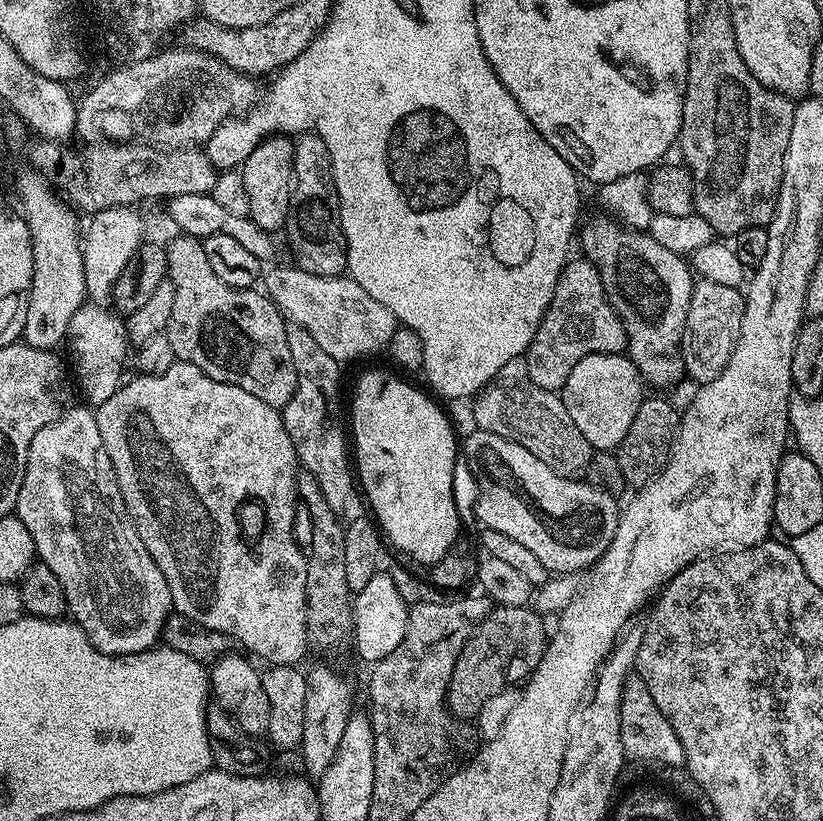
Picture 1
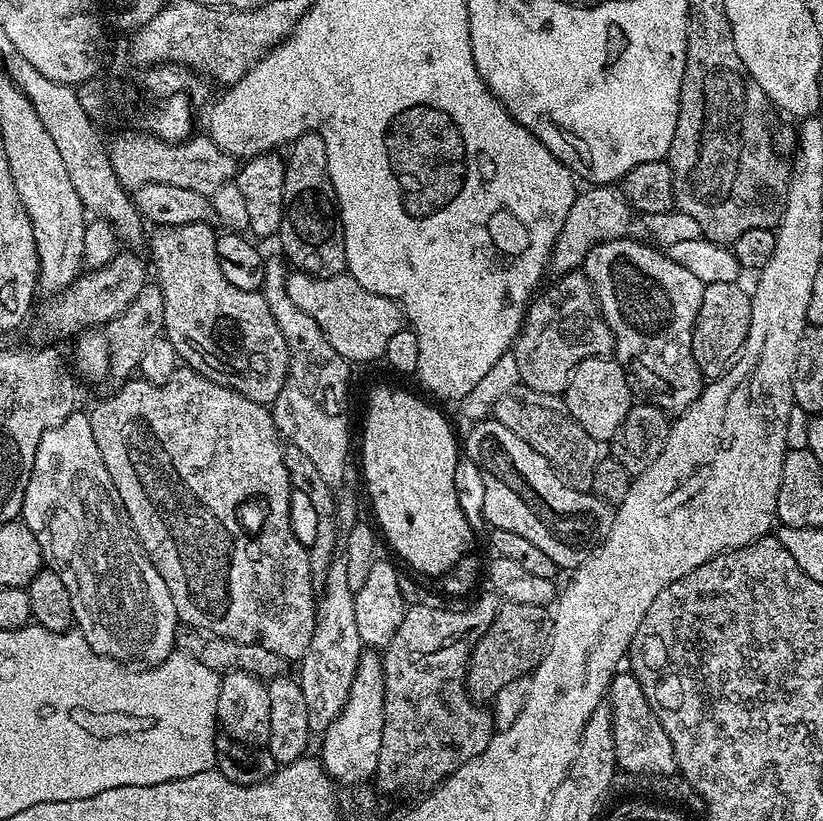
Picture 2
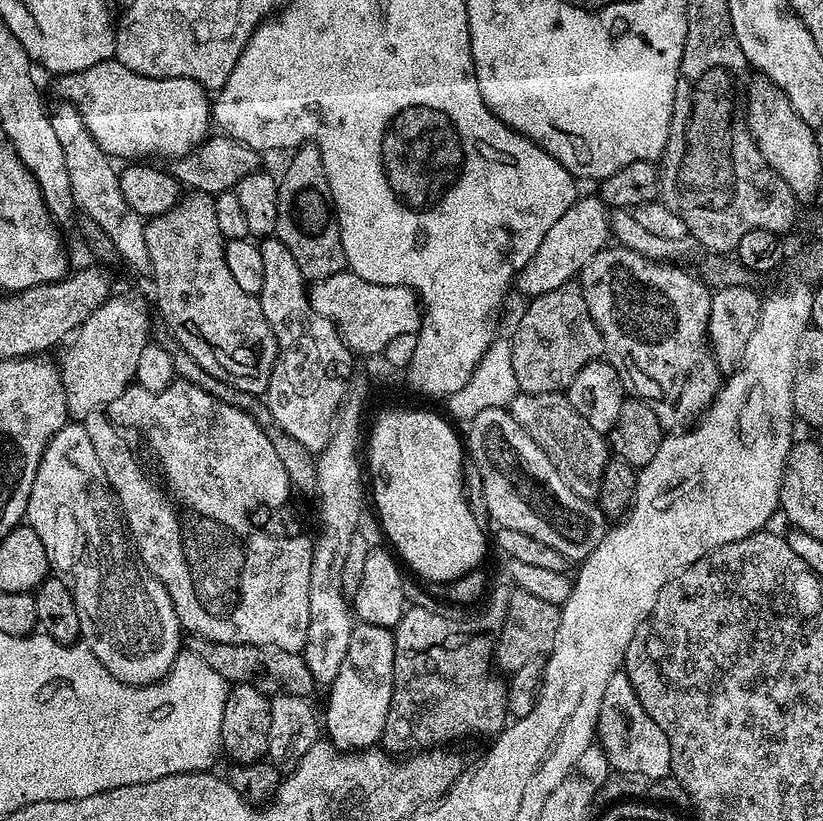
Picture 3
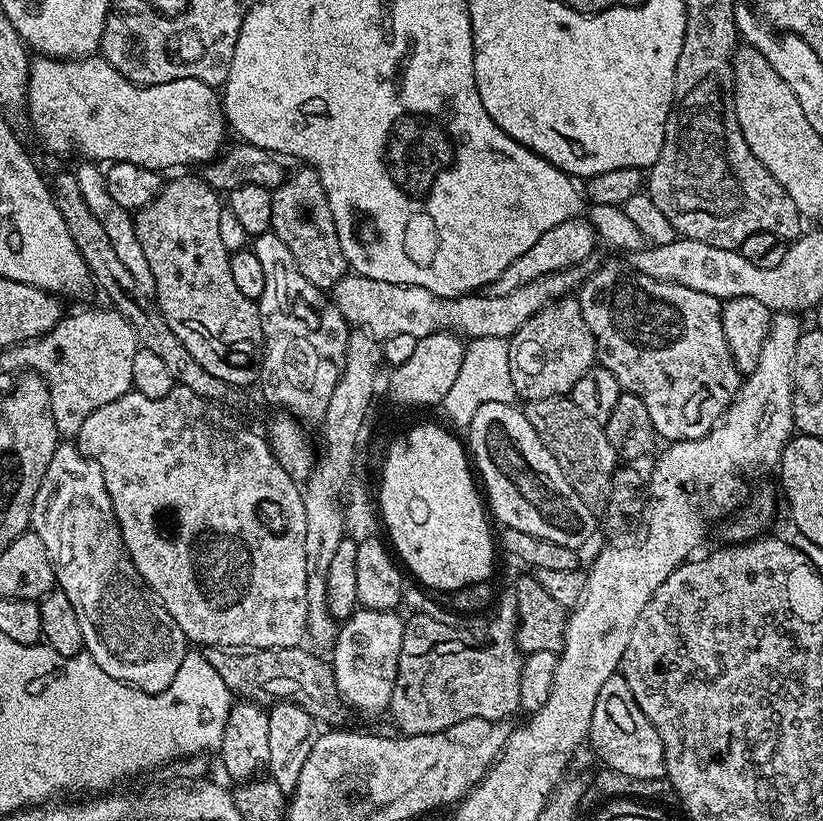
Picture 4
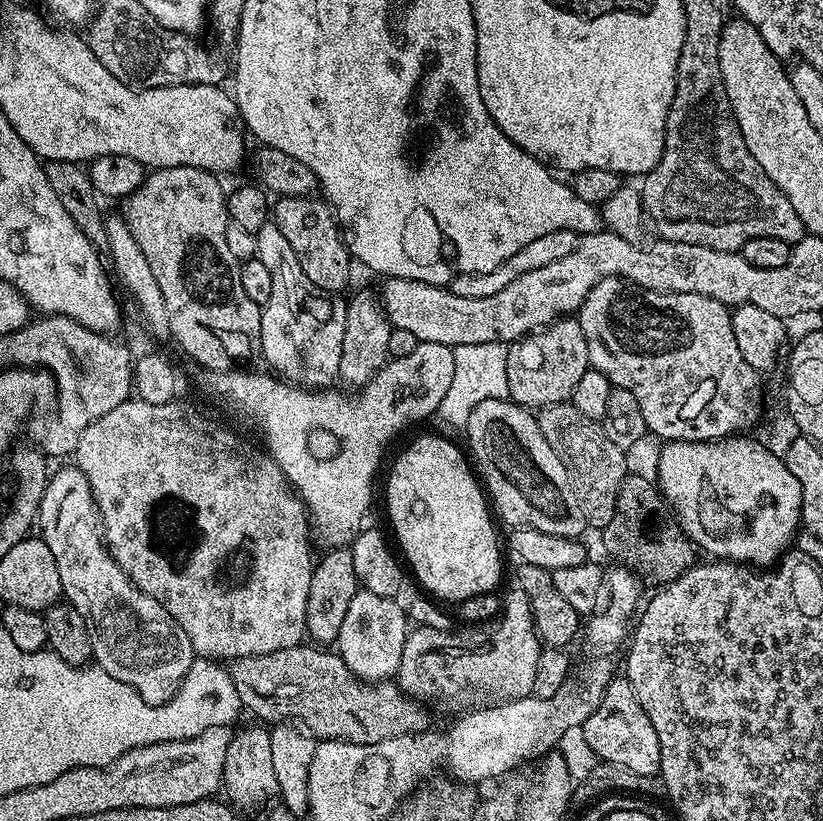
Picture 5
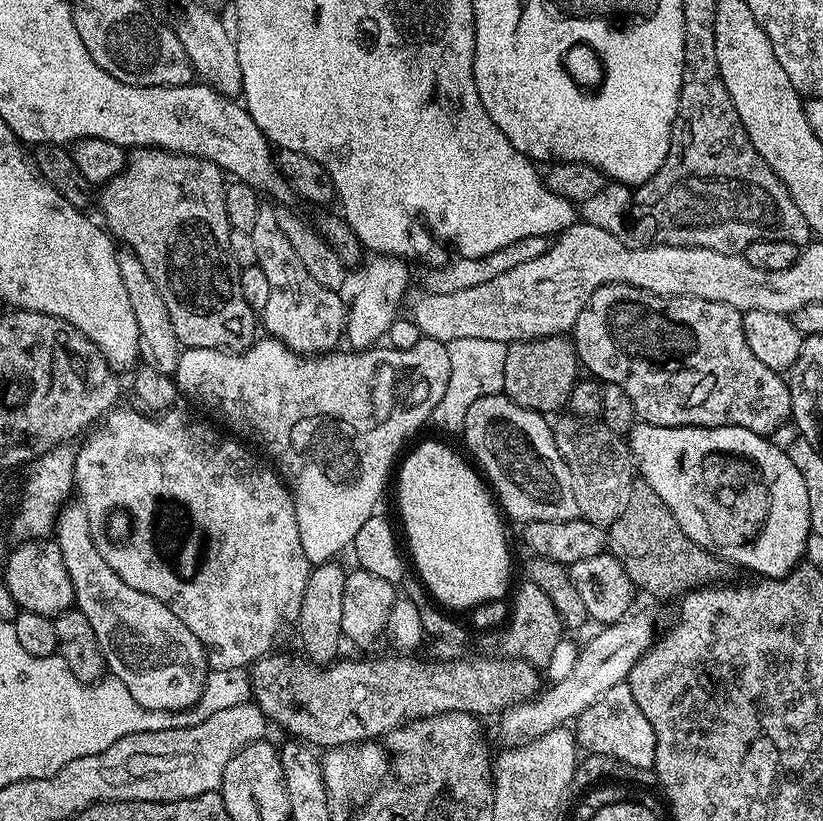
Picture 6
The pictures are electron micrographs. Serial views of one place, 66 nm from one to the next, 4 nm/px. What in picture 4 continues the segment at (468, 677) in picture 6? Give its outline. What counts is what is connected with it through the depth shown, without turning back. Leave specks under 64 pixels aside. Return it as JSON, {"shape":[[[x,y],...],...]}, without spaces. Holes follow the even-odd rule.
{"shape":[[[307,647],[251,650],[204,648],[203,654],[206,662],[210,662],[210,666],[214,666],[221,676],[222,682],[226,682],[226,686],[240,700],[250,700],[261,706],[271,705],[273,701],[292,701],[324,726],[339,725],[336,723],[340,715],[346,712],[346,705],[336,689],[331,663]]]}

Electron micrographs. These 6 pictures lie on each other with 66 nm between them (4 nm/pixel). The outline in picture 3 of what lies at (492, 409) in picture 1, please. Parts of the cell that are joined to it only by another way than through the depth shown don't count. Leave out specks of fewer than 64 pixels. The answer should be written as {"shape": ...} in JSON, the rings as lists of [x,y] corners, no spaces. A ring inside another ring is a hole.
{"shape":[[[519,391],[513,398],[510,411],[514,422],[538,442],[538,446],[554,462],[558,474],[562,474],[562,482],[578,494],[578,498],[595,501],[596,495],[604,488],[604,473],[610,463],[610,444],[607,439],[574,406],[570,406],[564,392],[547,392],[534,394]]]}

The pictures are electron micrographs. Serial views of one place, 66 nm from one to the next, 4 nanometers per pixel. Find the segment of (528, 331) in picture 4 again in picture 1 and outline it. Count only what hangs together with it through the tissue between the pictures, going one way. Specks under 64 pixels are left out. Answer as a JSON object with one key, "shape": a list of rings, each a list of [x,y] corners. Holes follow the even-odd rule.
{"shape":[[[583,258],[569,259],[554,286],[550,306],[530,342],[525,355],[527,383],[547,392],[559,393],[570,370],[590,354],[623,353],[628,346],[626,330],[602,286],[602,278],[594,265]]]}

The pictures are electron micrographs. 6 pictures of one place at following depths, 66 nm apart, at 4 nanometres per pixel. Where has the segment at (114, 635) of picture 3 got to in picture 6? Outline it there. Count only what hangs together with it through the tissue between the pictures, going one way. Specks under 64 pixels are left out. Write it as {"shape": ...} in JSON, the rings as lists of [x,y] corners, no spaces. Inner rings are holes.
{"shape":[[[69,503],[60,509],[56,517],[54,539],[56,545],[62,550],[62,560],[66,566],[66,574],[70,574],[70,582],[74,586],[74,604],[86,619],[90,622],[90,630],[98,638],[98,646],[104,655],[105,669],[115,679],[130,690],[134,702],[146,710],[158,710],[159,712],[183,712],[199,702],[204,689],[204,677],[208,675],[208,657],[204,647],[186,630],[182,618],[174,614],[158,598],[150,594],[142,594],[142,590],[134,590],[134,586],[126,586],[114,570],[98,554],[98,546],[94,546],[94,538],[90,534],[90,522],[86,518],[86,510],[83,503]]]}

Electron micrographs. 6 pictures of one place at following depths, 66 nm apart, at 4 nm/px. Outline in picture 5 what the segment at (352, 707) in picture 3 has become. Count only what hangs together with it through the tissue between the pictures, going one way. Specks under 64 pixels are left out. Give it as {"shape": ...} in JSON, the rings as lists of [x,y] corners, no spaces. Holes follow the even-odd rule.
{"shape":[[[358,590],[350,598],[350,607],[346,610],[346,619],[342,630],[338,630],[334,648],[339,652],[346,666],[355,676],[369,682],[388,682],[396,675],[402,662],[402,646],[410,631],[410,620],[406,608],[399,599],[382,594],[370,594]]]}

